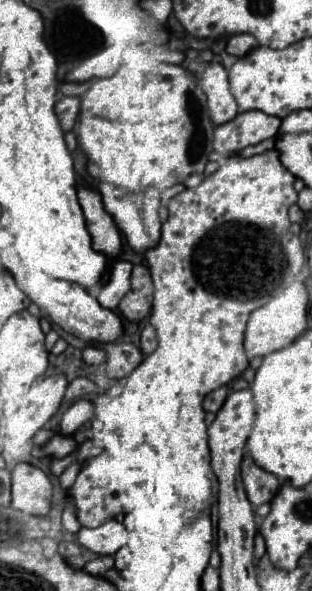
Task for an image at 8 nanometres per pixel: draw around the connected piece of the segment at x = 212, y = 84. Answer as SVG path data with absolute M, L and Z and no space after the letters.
M210 64L200 78L200 86L208 96L210 118L216 126L226 124L236 118L236 100L230 92L228 72L220 64Z

